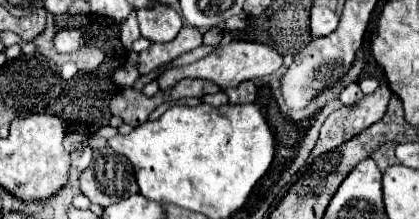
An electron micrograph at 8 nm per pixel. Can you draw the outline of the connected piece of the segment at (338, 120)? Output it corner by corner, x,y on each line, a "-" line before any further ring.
381,84
373,94
363,96
357,104
343,106
337,112
333,112
321,126
319,140
311,154
319,156
323,152
329,152
341,146
343,142
351,140
355,134
363,132
371,124
379,122
385,116
389,96
391,96
389,86

